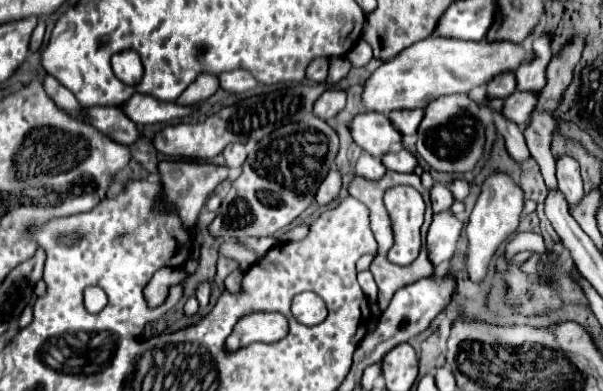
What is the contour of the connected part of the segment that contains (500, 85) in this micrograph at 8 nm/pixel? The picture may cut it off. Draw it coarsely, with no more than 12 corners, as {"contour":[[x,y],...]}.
{"contour":[[514,72],[496,76],[486,86],[488,98],[508,98],[516,90]]}

